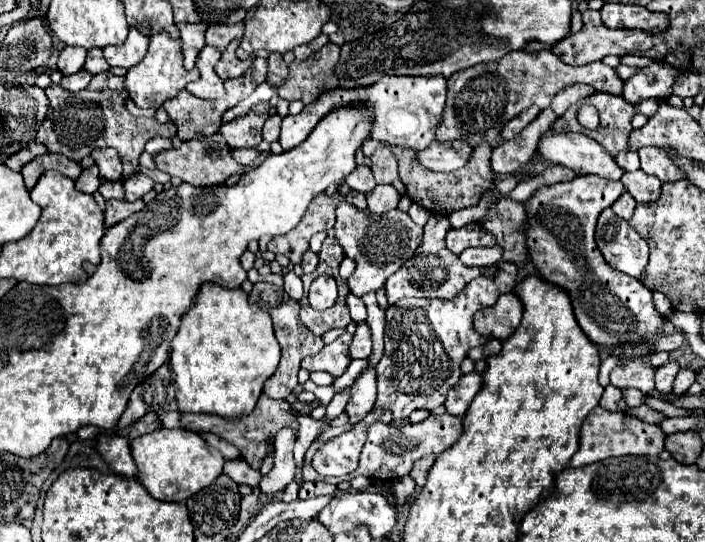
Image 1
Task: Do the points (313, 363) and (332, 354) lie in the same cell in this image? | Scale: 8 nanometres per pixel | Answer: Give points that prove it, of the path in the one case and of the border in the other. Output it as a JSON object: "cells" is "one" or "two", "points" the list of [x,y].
{"cells":"one","points":[[323,364]]}

